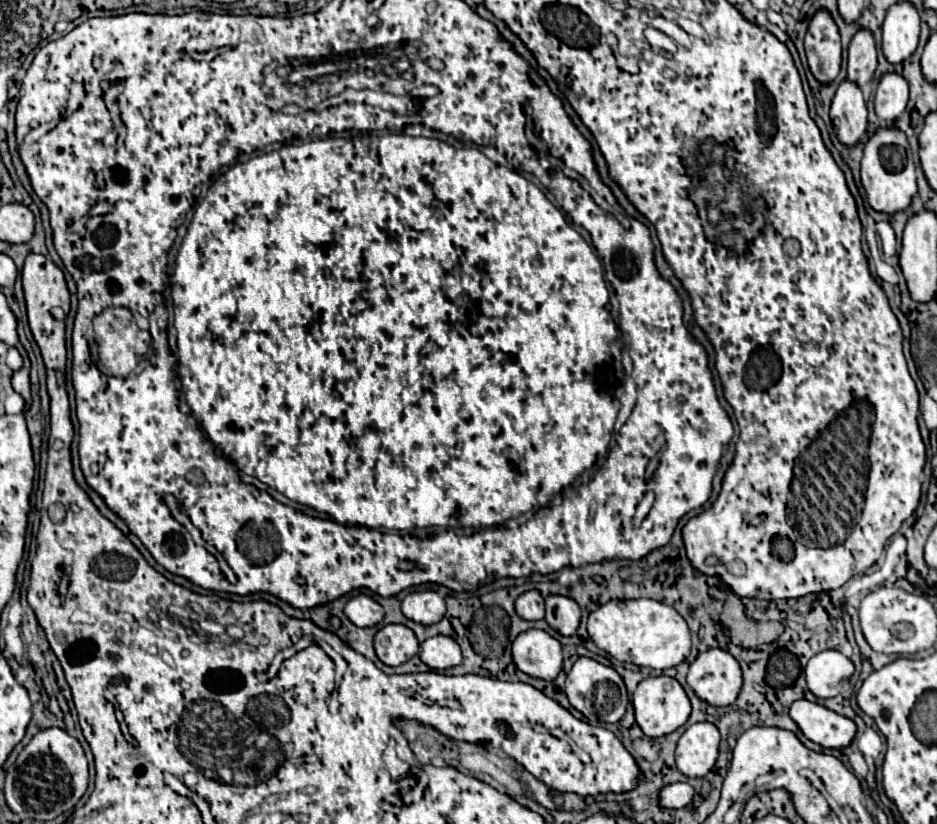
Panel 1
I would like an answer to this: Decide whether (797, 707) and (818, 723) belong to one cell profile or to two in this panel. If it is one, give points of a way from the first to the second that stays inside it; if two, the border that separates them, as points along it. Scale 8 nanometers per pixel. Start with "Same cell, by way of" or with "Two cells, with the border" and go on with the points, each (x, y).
Same cell, by way of (805, 720)

